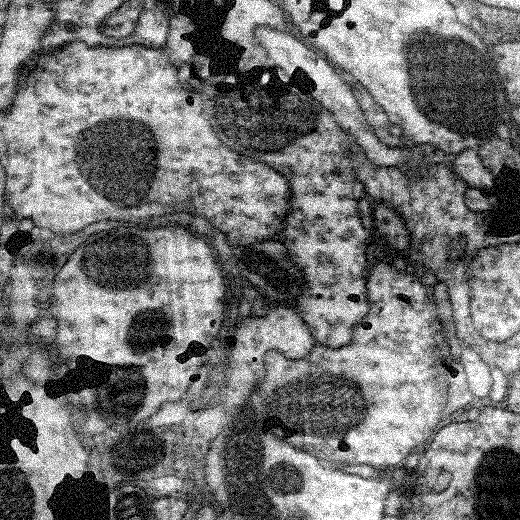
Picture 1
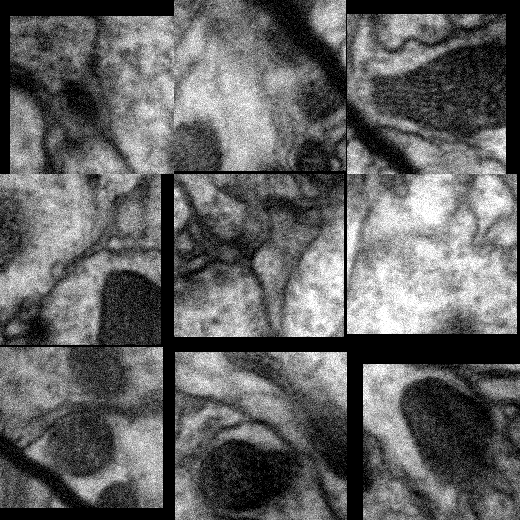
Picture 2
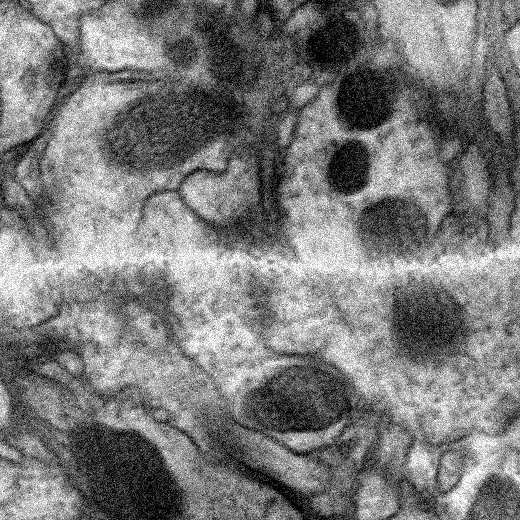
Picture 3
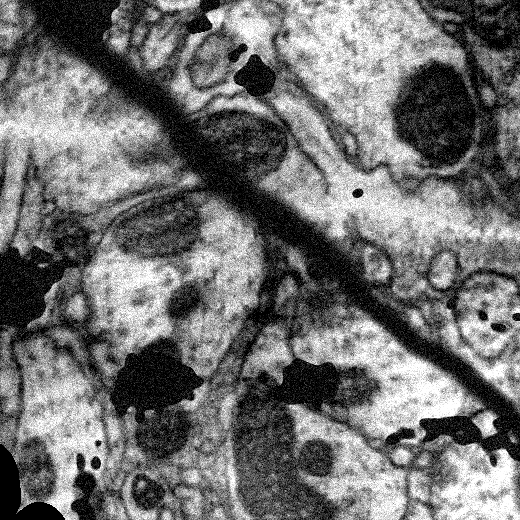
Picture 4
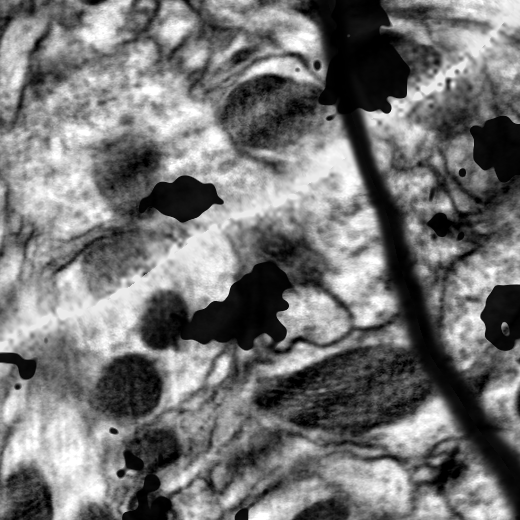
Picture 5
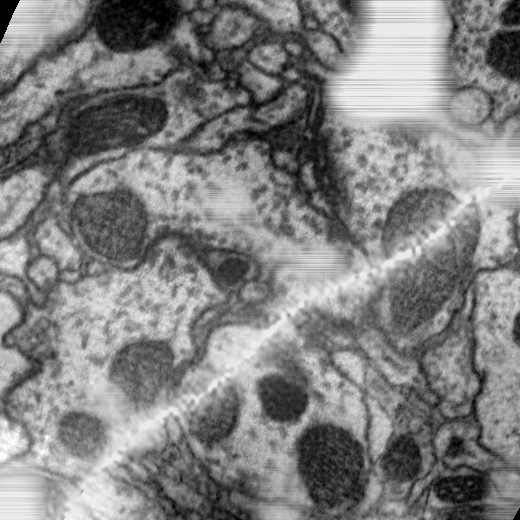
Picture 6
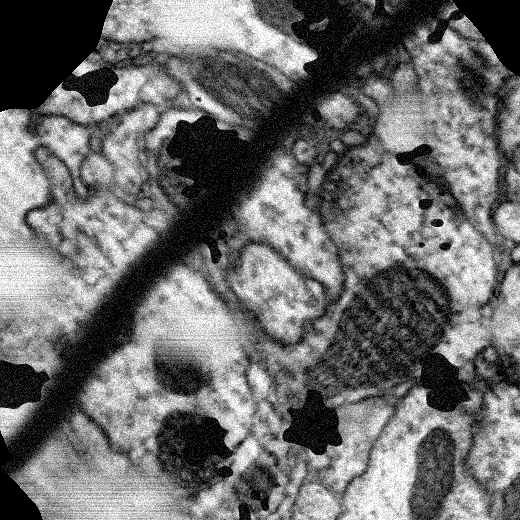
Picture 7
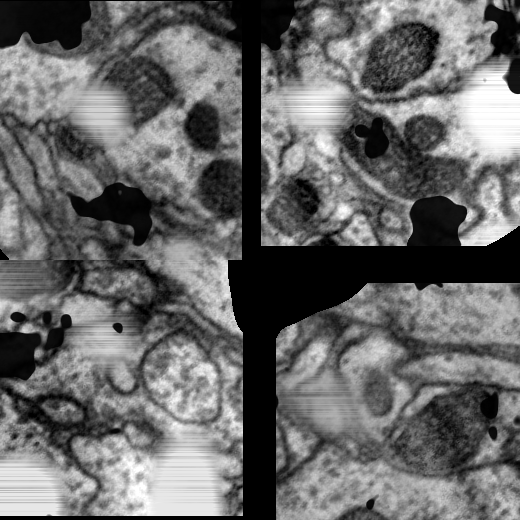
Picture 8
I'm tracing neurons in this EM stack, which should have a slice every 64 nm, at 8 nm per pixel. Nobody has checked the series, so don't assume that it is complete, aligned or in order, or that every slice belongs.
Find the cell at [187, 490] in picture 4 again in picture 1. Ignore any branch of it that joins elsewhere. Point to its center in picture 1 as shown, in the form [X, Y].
[169, 511]

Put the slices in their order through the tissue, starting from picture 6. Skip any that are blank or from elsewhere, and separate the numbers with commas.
6, 7, 2, 5, 3, 1, 8, 4

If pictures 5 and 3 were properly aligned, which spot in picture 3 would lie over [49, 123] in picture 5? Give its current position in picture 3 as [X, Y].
[508, 350]

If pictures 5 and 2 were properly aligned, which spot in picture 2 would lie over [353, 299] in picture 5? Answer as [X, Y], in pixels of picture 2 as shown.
[143, 168]

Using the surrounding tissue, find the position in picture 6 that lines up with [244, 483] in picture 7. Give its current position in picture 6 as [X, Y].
[387, 459]

